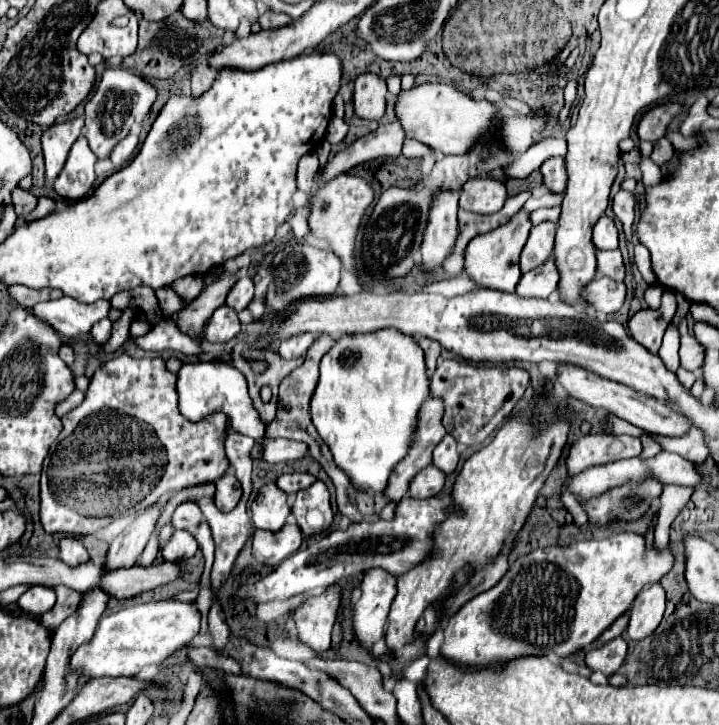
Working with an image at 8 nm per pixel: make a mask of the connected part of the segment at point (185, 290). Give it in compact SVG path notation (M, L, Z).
M189 275L189 277L185 277L185 279L175 281L171 287L173 287L181 297L185 297L187 301L191 301L191 299L195 299L195 297L201 293L201 289L203 289L203 279L201 279L201 277L195 277L195 275Z

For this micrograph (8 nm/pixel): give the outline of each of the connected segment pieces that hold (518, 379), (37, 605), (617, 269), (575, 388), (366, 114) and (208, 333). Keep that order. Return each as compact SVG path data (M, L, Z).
M445 359L431 377L431 395L445 401L443 425L461 447L483 443L511 413L529 385L529 373L515 365L473 365L463 359Z
M29 587L17 601L17 605L33 615L43 615L47 613L57 601L57 595L49 587Z
M619 249L597 251L597 269L601 275L607 275L615 281L623 281L625 279L625 265L621 259L621 251Z
M559 363L557 365L557 375L555 379L567 389L567 393L591 407L605 407L609 409L613 415L649 431L649 433L657 433L657 435L667 435L667 437L683 437L689 433L691 429L691 421L687 421L687 417L683 417L683 413L675 413L675 409L663 405L661 401L655 401L653 397L647 397L643 393L637 393L633 389L629 389L627 385L619 385L615 381L609 381L605 377L599 377L587 369L575 367L571 363Z
M373 73L359 75L353 83L353 109L359 119L379 121L385 113L385 81Z
M221 305L209 319L205 327L205 341L227 343L241 331L241 323L237 313L229 305Z

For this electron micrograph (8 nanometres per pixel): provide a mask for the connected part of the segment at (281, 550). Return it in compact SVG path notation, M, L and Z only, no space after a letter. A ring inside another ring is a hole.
M287 523L283 529L271 533L257 529L253 533L253 557L263 565L279 565L283 559L293 555L301 547L303 535L299 525Z

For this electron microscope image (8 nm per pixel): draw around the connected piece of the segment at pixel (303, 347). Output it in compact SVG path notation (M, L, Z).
M299 333L299 337L287 337L287 341L281 341L279 345L279 355L285 359L301 357L305 355L305 351L311 347L313 341L315 341L313 333Z

